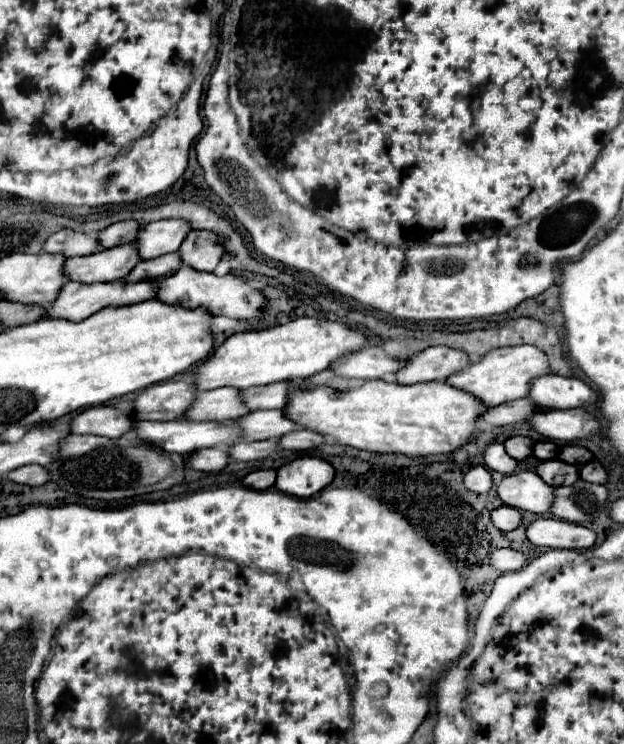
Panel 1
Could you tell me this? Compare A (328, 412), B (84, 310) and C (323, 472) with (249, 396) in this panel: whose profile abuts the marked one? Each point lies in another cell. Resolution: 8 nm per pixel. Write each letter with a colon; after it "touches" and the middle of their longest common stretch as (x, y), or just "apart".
A: touches (287, 397)
B: apart
C: apart

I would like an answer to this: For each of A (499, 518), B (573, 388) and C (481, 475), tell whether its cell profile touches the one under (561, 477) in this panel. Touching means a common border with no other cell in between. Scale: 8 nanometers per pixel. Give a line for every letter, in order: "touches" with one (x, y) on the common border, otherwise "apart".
A: apart
B: apart
C: apart

